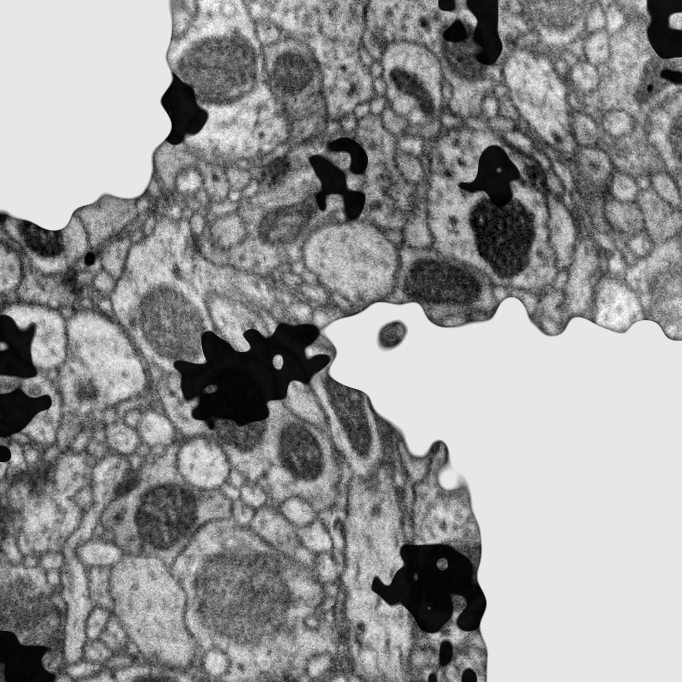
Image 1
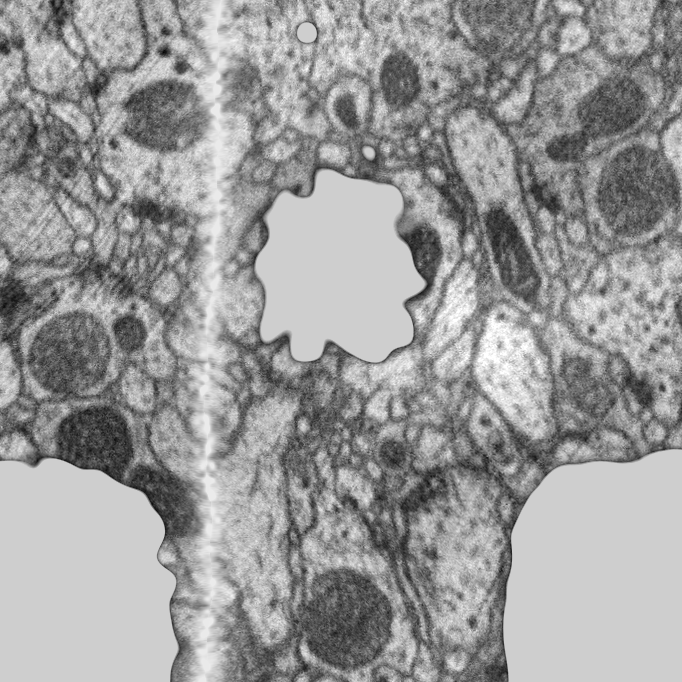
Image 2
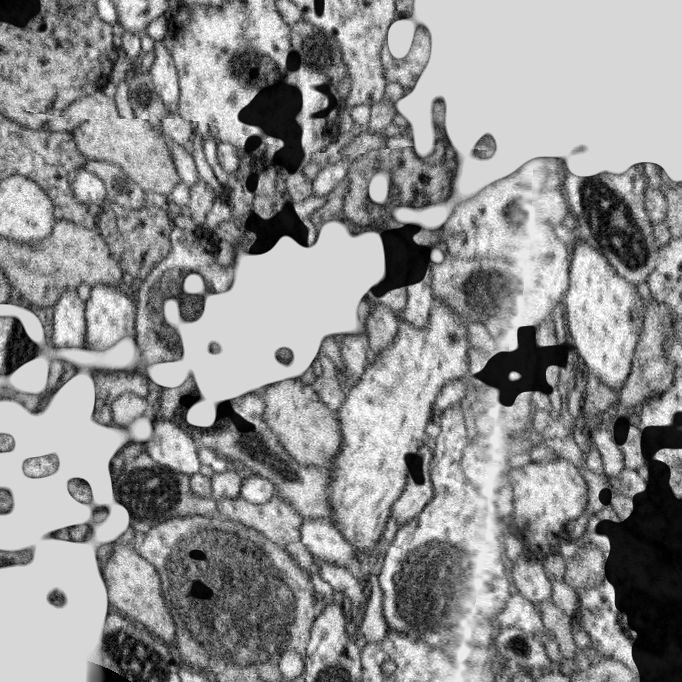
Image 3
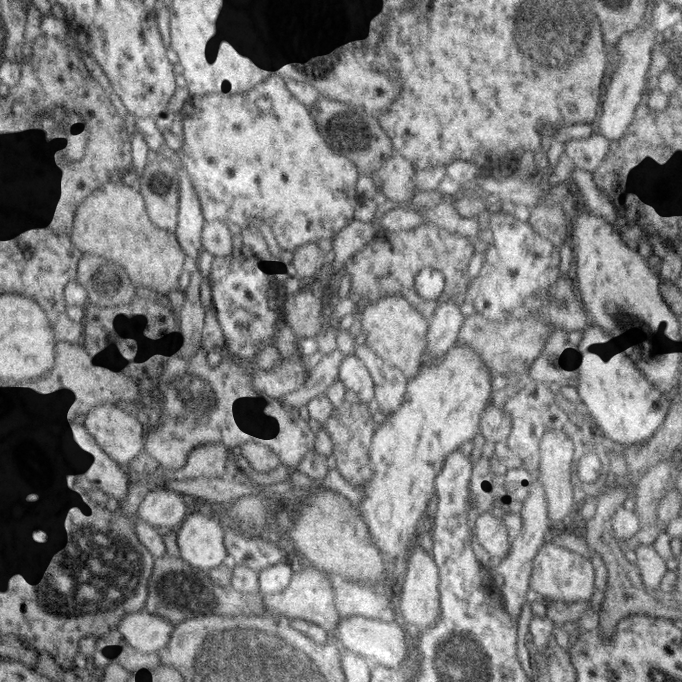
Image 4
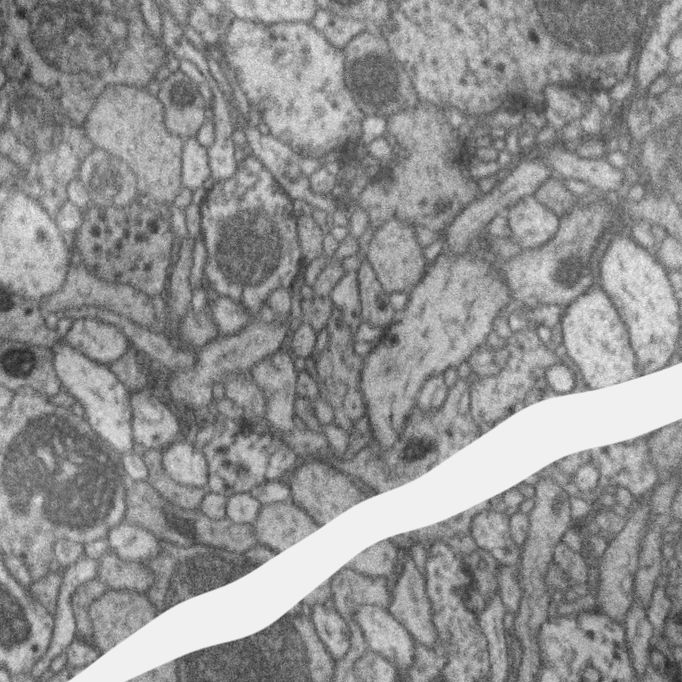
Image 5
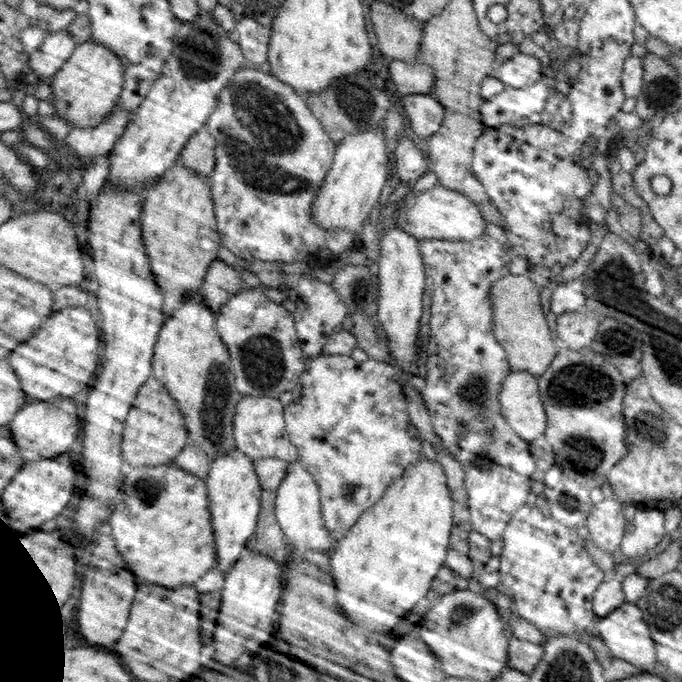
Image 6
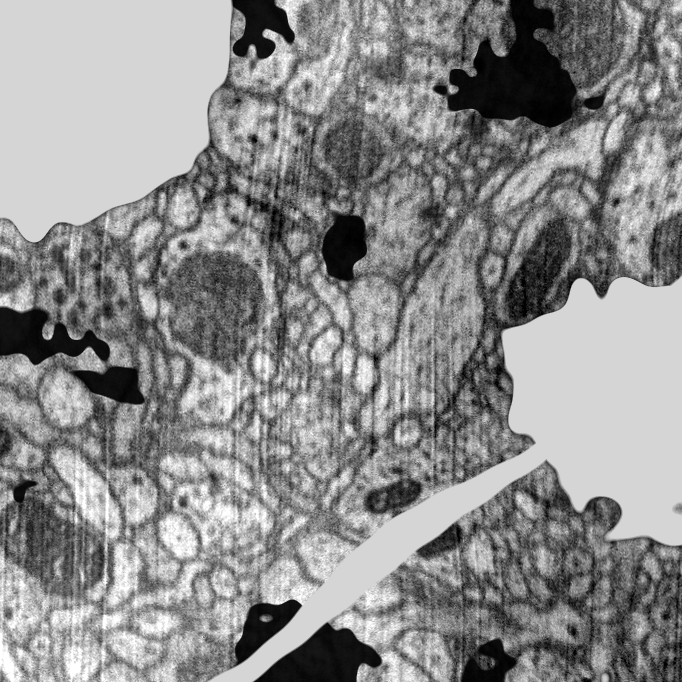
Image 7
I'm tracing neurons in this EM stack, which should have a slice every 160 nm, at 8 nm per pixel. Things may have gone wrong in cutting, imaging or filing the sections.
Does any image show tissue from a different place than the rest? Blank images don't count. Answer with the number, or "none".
6

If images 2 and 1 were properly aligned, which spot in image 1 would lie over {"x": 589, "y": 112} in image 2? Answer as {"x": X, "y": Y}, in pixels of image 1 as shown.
{"x": 646, "y": 67}

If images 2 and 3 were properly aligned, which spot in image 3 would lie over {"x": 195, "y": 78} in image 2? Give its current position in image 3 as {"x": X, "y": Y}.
{"x": 267, "y": 22}

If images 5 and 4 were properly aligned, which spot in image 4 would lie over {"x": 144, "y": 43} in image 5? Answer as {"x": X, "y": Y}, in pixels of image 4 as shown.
{"x": 126, "y": 136}

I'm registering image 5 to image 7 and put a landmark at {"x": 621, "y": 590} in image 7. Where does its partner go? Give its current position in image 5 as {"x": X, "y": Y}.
{"x": 646, "y": 547}

